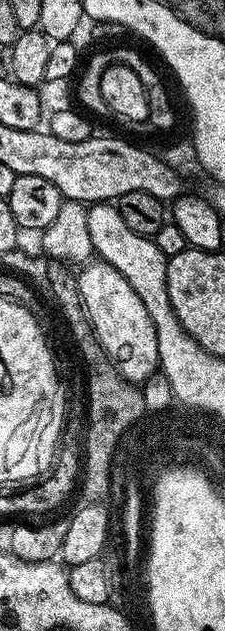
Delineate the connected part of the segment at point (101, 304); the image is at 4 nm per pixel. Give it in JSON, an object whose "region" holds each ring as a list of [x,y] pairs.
{"region":[[[99,259],[85,264],[79,270],[78,280],[80,298],[84,310],[88,312],[88,322],[92,324],[92,330],[117,371],[133,383],[148,381],[160,367],[158,335],[150,315],[146,315],[146,307],[142,307],[142,299],[134,295],[134,287],[126,283],[124,276],[115,267]]]}

